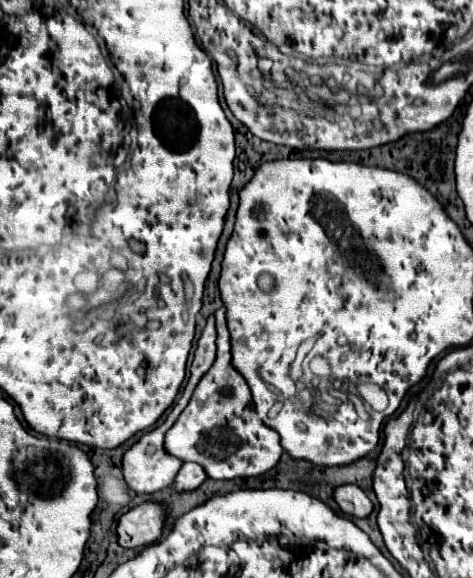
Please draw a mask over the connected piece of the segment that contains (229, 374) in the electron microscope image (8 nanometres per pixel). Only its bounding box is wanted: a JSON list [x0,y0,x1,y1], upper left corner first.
[165,307,283,479]

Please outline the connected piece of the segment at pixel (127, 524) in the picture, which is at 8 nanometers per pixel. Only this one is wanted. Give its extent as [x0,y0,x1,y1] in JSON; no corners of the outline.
[117,503,165,549]

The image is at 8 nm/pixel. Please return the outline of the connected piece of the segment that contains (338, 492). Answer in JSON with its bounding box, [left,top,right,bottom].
[335,485,373,519]

